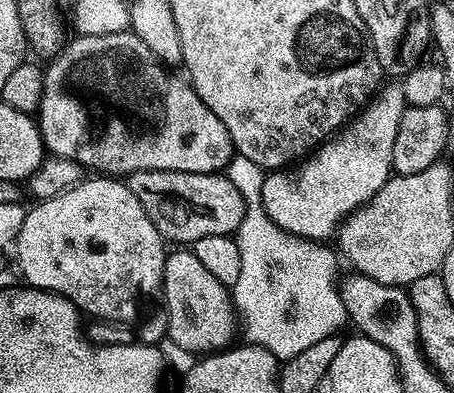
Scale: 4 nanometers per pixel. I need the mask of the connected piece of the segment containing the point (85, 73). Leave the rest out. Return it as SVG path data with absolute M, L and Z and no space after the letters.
M129 30L111 35L78 35L45 64L42 96L36 112L43 148L50 155L76 161L106 177L129 177L137 171L221 172L236 152L224 121L200 101L185 78L177 79Z

